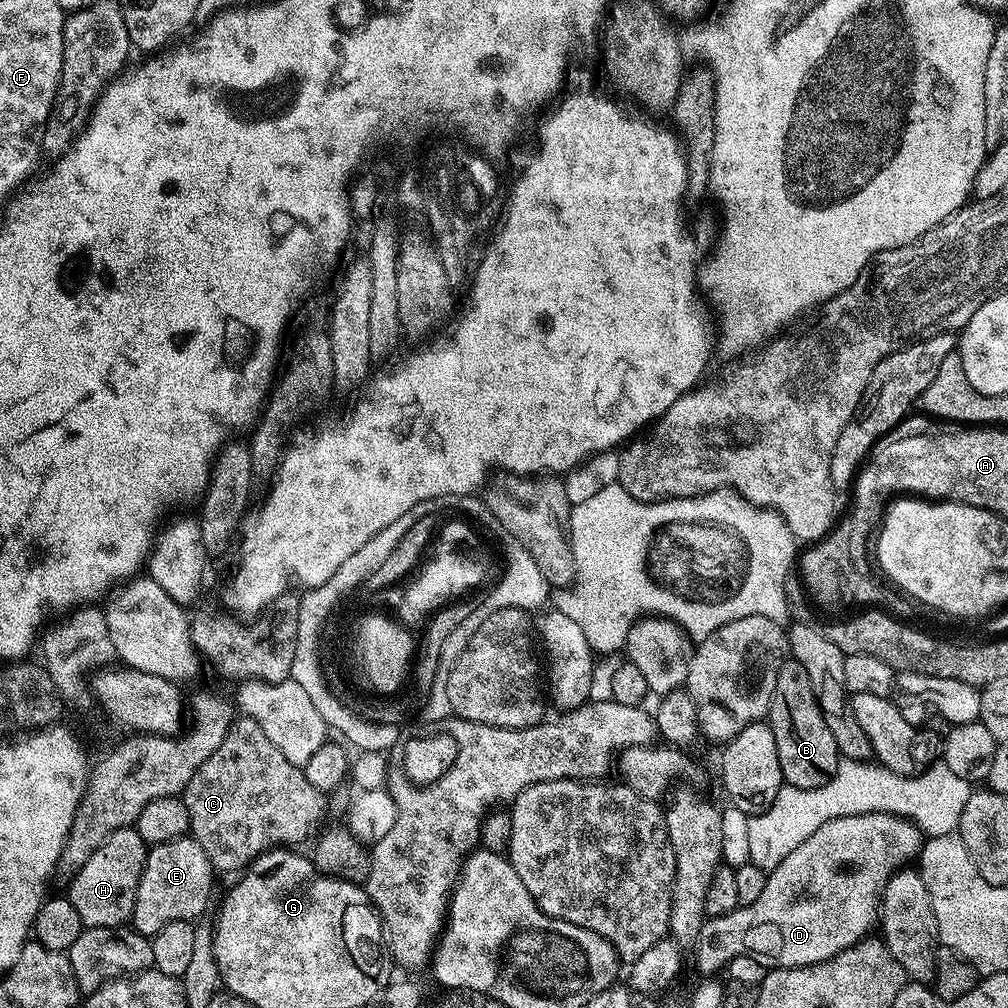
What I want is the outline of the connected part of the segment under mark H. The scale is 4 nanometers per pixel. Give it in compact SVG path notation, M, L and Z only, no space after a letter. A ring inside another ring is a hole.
M135 827L114 830L86 858L86 862L71 877L72 885L66 889L78 918L82 918L85 928L118 928L127 925L132 918L134 898L138 894L138 882L146 866L149 844L136 832Z

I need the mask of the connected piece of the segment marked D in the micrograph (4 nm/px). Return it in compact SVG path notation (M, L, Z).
M870 812L868 814L850 814L842 818L830 818L830 822L822 822L822 826L818 826L818 830L814 830L814 834L810 834L810 838L806 838L806 842L802 842L802 846L797 846L791 854L786 854L786 858L782 858L782 862L778 862L778 866L774 866L768 872L766 878L766 886L762 889L762 894L755 902L749 904L741 904L730 914L725 916L713 916L705 919L700 937L695 942L694 951L696 951L696 964L704 971L704 974L716 974L716 971L727 969L728 964L734 958L738 958L738 954L750 954L750 958L762 962L762 966L769 970L773 968L801 968L807 964L817 964L818 962L826 962L830 958L834 958L838 954L842 954L842 950L846 950L850 946L854 946L859 940L865 939L869 935L868 932L873 927L877 927L880 918L880 900L884 896L886 890L886 882L890 882L890 878L896 872L901 871L905 866L917 859L920 855L920 845L922 843L922 833L917 824L906 819L904 816L895 816L890 812Z

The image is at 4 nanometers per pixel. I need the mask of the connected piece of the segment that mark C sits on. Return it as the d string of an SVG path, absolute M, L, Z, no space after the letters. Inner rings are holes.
M245 715L233 719L226 738L222 738L222 746L194 770L194 778L185 786L182 799L188 811L190 835L206 850L206 858L217 873L240 874L264 852L281 846L300 846L296 844L313 835L312 827L319 820L324 804L326 808L325 793L310 786L303 767L290 762L290 758L266 738L262 726Z

